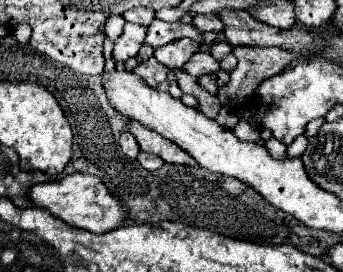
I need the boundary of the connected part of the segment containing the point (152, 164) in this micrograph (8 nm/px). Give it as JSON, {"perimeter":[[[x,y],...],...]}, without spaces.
{"perimeter":[[[141,152],[141,154],[137,156],[137,162],[139,162],[145,170],[157,170],[157,168],[163,166],[163,160],[161,160],[159,156],[155,156],[155,154],[149,154],[149,152]]]}

